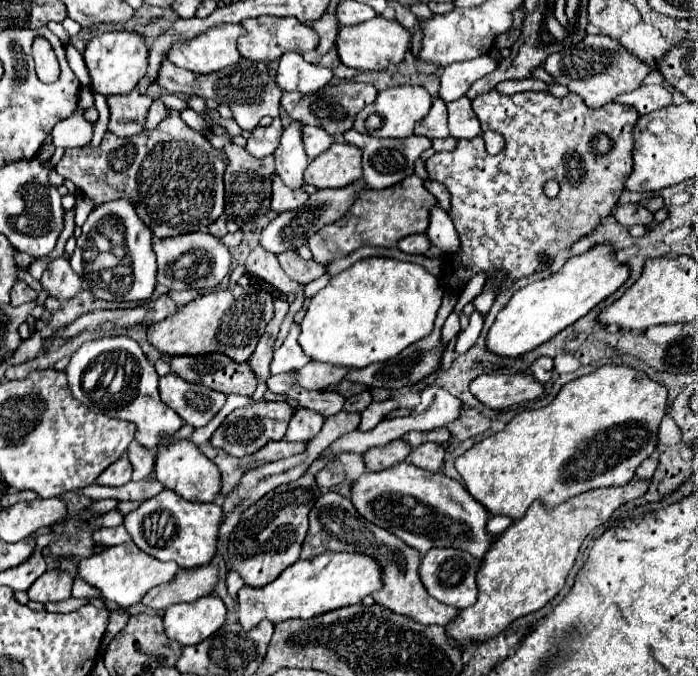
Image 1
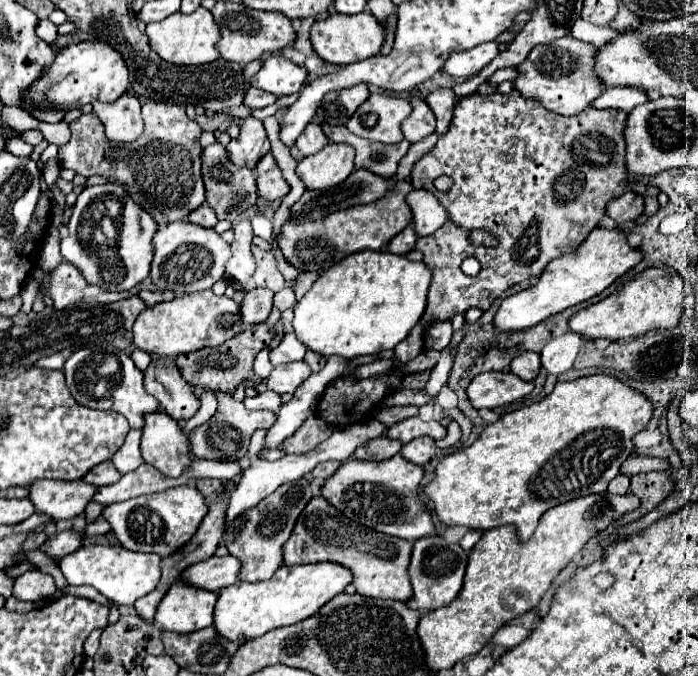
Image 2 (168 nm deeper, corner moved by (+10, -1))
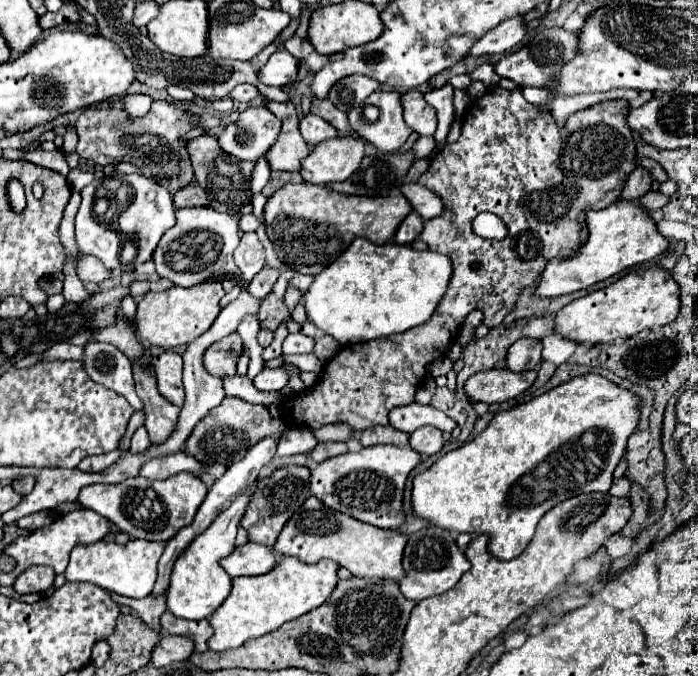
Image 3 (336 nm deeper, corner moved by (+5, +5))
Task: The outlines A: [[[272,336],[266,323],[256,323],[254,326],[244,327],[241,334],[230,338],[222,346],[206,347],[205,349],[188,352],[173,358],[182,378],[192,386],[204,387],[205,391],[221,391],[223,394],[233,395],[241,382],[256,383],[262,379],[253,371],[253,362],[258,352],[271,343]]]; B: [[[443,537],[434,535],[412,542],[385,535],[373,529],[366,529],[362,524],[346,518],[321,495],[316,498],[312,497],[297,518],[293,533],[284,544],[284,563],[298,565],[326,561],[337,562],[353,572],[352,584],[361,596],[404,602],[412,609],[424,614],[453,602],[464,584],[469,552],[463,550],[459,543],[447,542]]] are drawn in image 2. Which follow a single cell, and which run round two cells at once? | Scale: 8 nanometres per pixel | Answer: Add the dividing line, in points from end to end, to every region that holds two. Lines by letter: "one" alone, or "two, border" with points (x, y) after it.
A: one
B: two, border (413, 542), (407, 567), (412, 593), (411, 597), (405, 602)

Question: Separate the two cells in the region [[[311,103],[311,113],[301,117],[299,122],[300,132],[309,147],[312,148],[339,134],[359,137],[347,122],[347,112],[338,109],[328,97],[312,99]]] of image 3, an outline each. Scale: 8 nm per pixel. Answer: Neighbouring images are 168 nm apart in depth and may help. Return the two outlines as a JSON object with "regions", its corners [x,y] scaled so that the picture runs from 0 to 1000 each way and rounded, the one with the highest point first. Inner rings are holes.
{"regions":[[[[470,143],[466,146],[447,146],[446,152],[446,169],[458,172],[467,180],[476,183],[484,192],[486,198],[514,203],[510,195],[506,195],[497,180],[497,166],[484,161]]],[[[446,167],[431,173],[428,191],[433,203],[436,203],[436,207],[438,207],[438,212],[446,219],[464,207],[486,201],[484,192],[476,183],[467,180],[458,172],[451,172]]]]}

